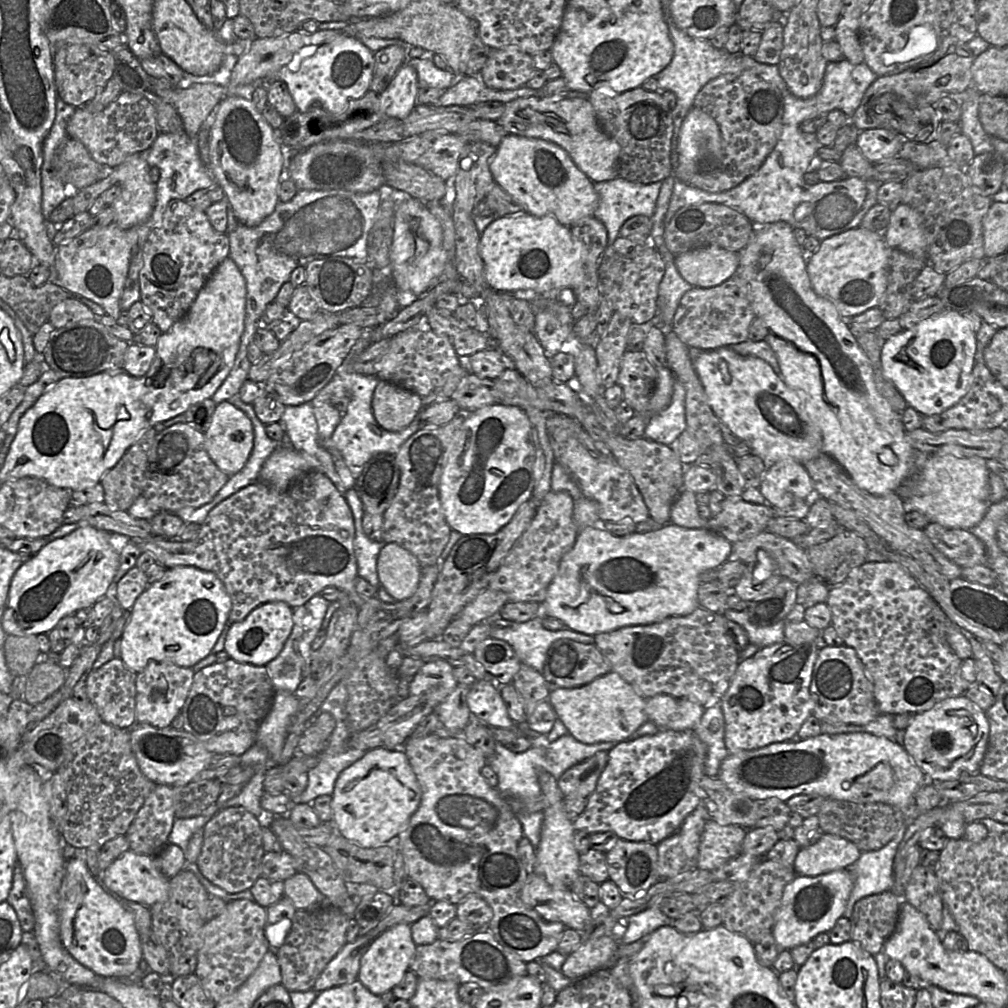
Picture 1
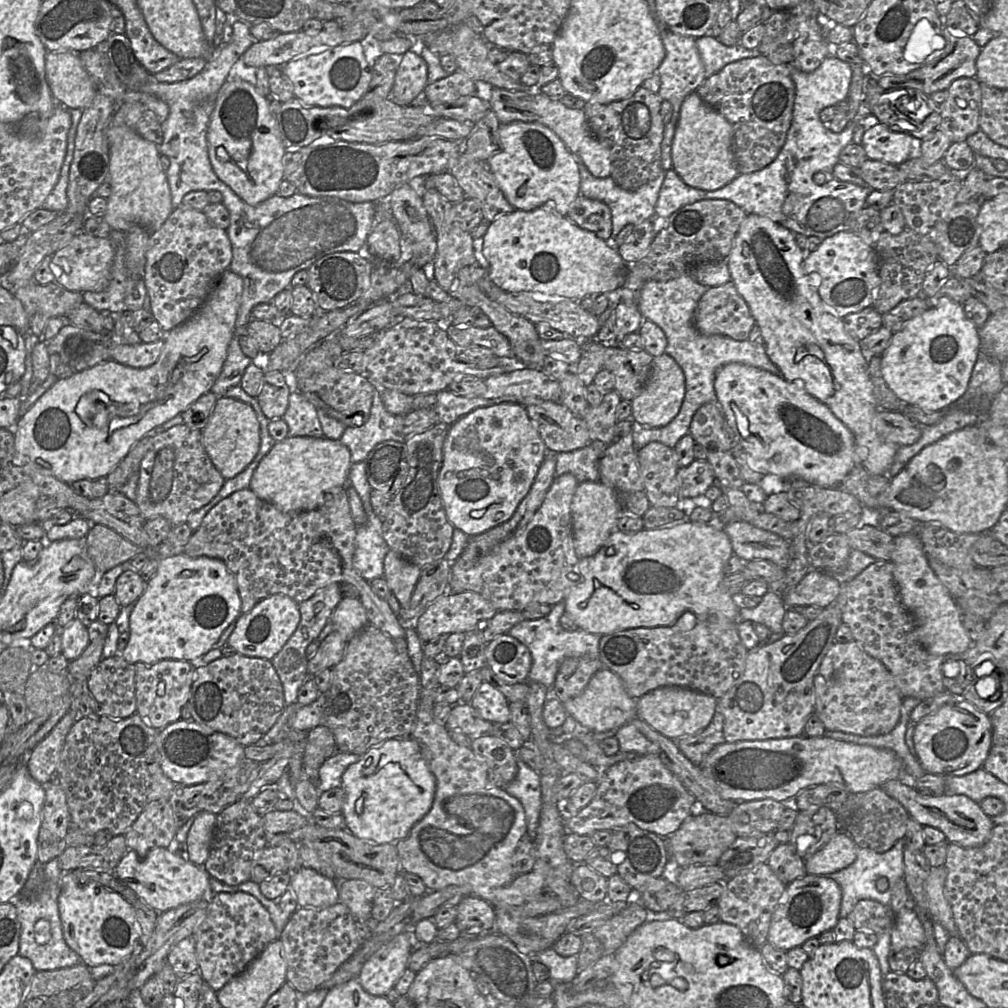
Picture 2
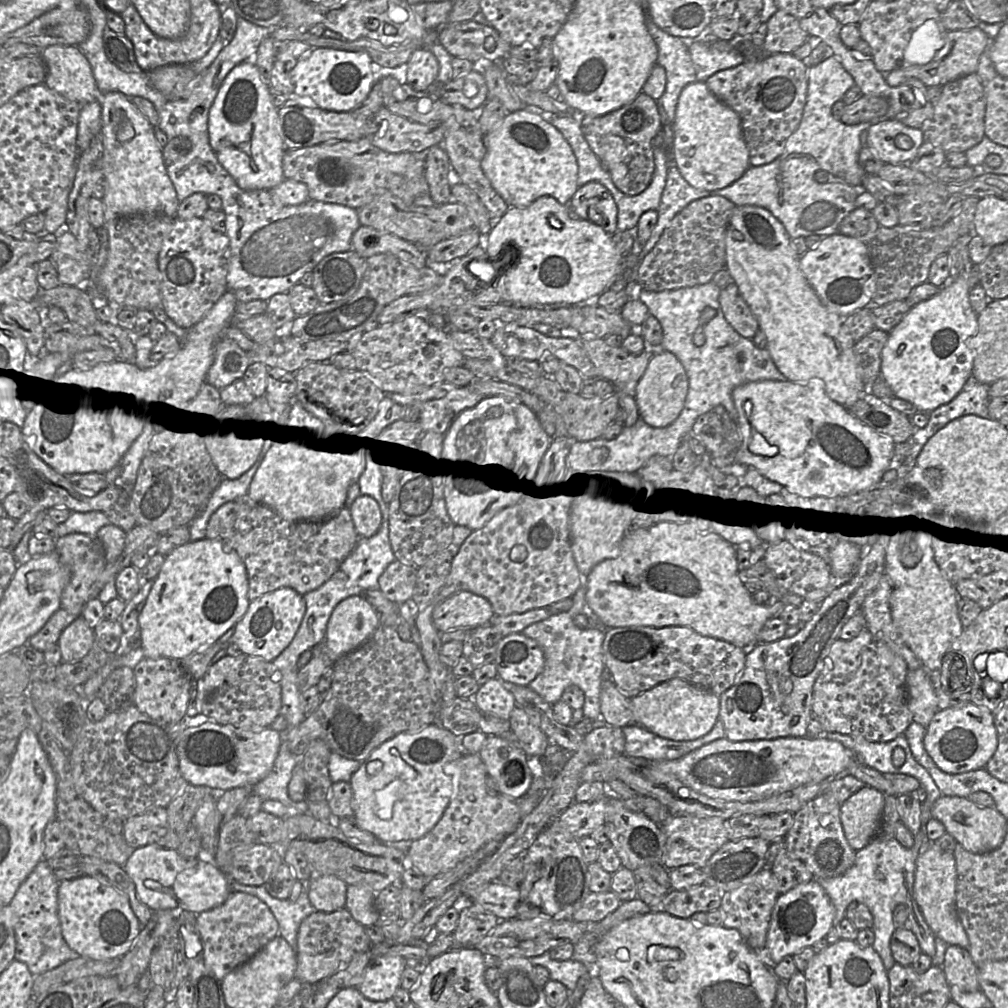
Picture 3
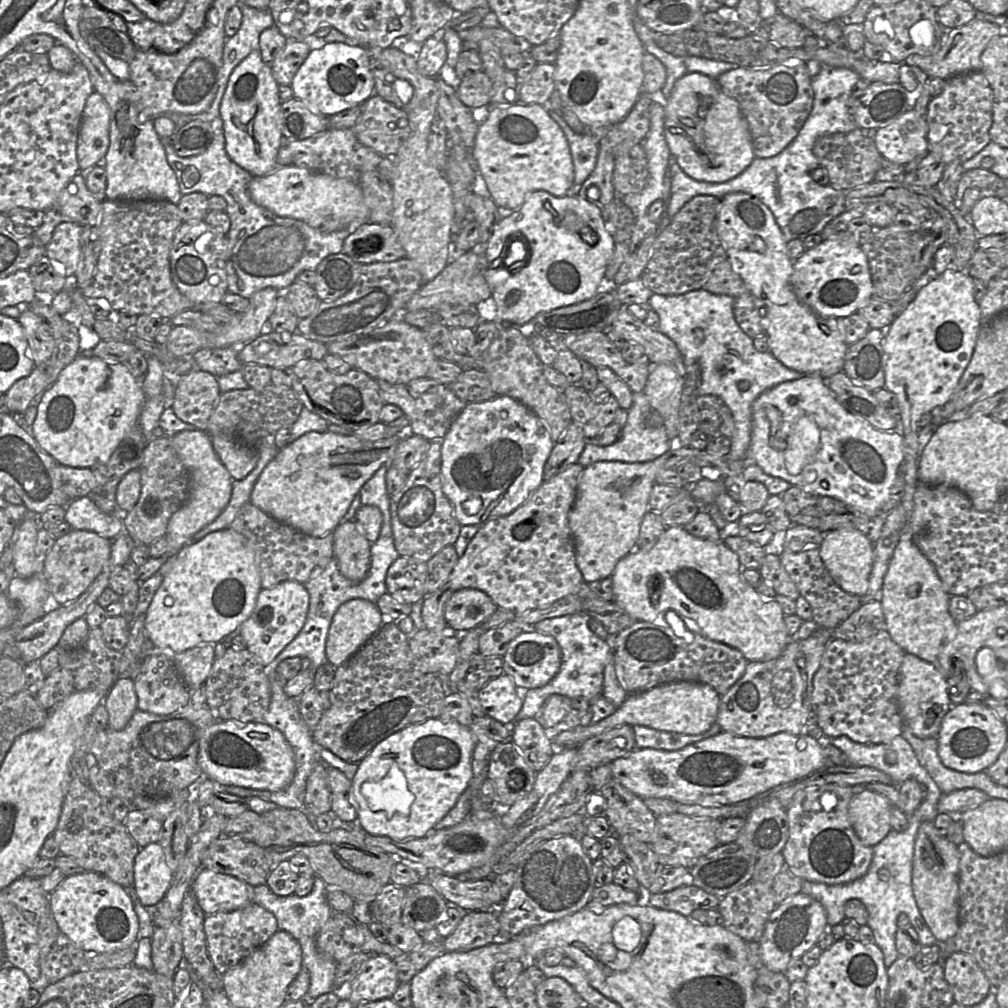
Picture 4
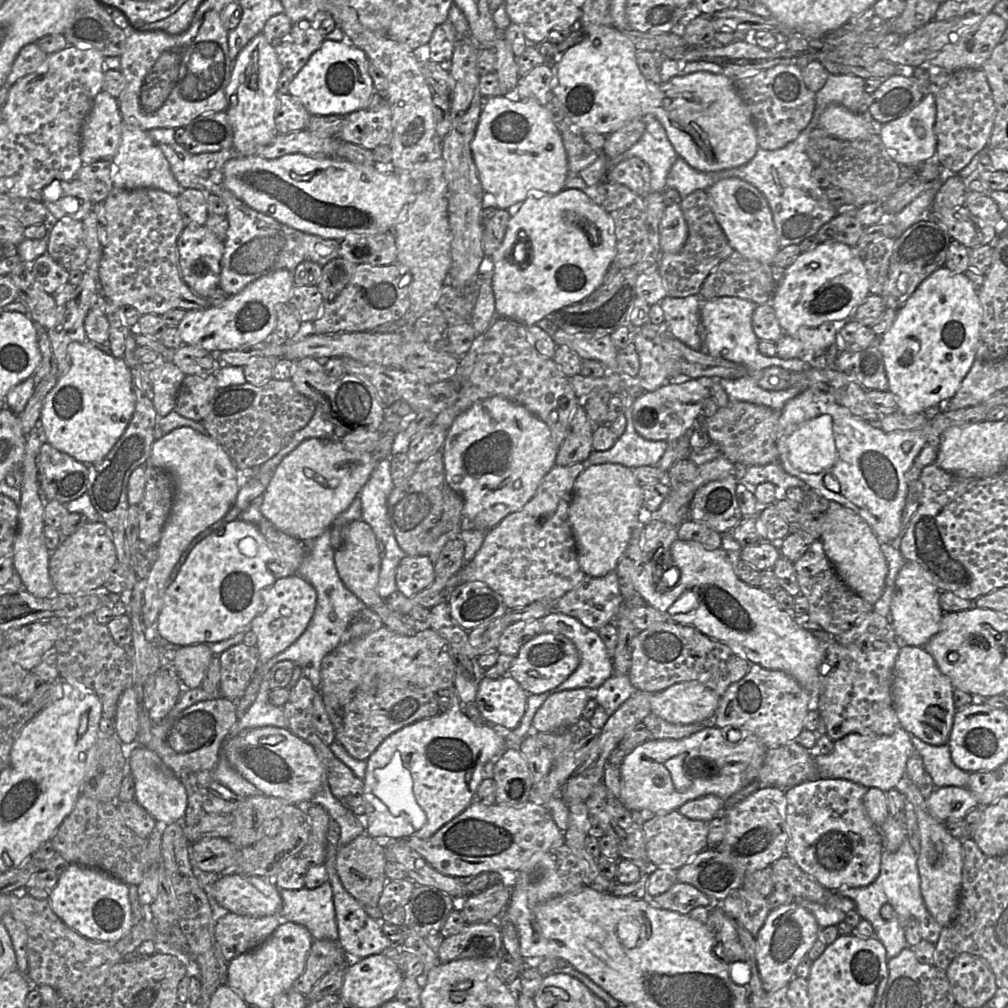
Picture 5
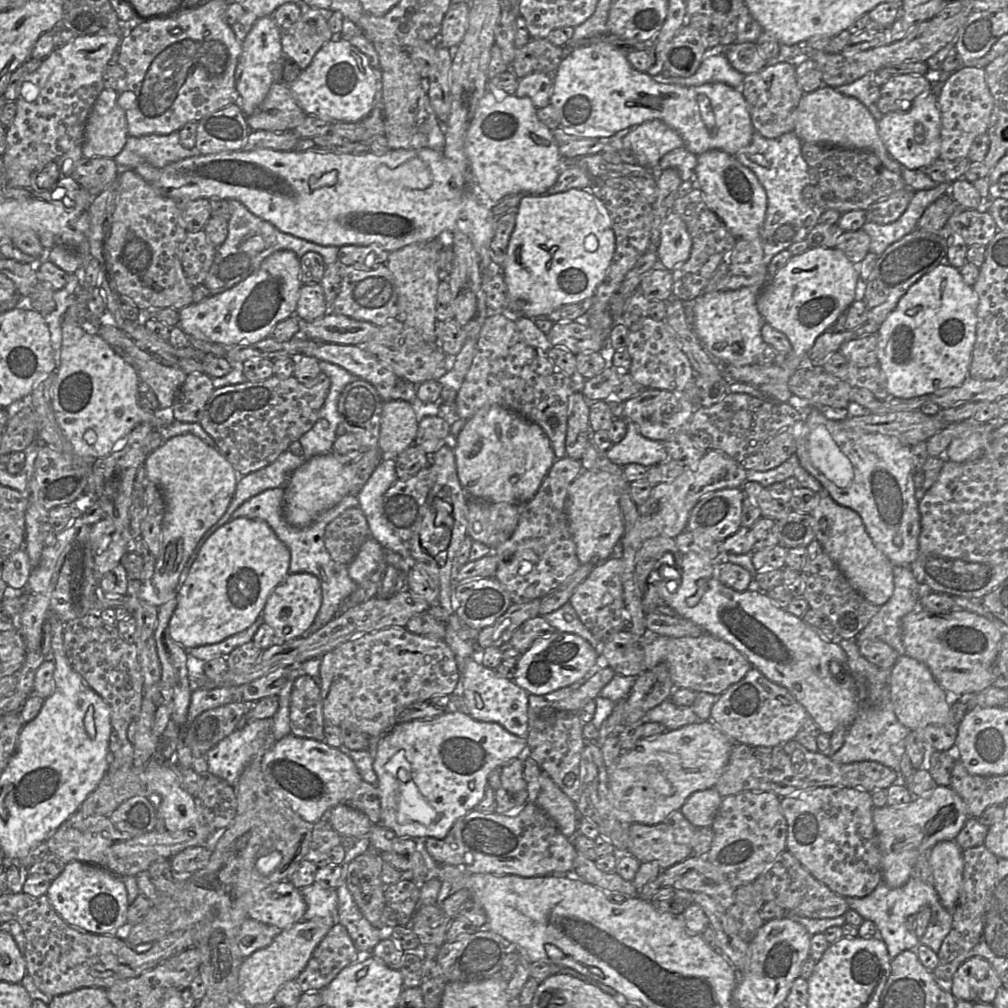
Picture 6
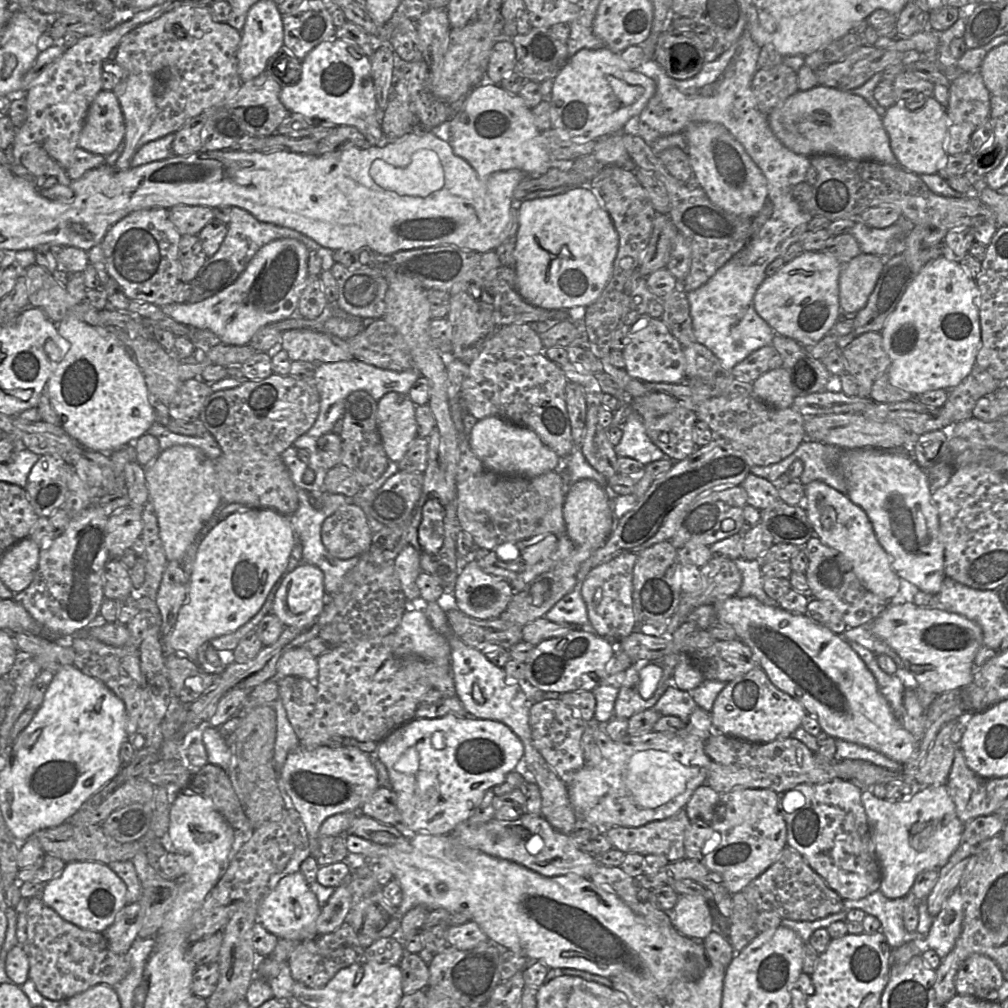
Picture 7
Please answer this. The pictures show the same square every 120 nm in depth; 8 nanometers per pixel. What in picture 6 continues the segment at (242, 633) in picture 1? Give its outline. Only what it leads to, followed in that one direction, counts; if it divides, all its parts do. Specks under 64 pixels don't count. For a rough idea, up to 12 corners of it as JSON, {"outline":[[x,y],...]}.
{"outline":[[289,573],[269,595],[263,622],[275,645],[303,636],[322,603],[319,579]]}

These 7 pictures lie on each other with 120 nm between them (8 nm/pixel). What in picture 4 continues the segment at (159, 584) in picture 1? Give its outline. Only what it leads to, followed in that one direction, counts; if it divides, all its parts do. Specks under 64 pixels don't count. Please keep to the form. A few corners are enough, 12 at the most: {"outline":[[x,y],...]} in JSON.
{"outline":[[231,528],[185,545],[146,613],[148,638],[217,644],[262,589]]}

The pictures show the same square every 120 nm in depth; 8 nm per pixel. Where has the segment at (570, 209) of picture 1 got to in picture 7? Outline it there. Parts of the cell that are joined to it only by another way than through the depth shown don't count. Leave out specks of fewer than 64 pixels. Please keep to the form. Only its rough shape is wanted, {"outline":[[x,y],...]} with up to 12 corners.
{"outline":[[482,81],[446,129],[480,178],[551,168],[532,109]]}

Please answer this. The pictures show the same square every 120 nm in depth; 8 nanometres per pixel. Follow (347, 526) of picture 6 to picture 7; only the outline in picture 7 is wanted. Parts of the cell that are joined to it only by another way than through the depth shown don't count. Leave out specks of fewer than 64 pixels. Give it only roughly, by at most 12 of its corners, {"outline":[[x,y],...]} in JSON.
{"outline":[[356,504],[342,506],[322,526],[335,558],[369,552],[373,534]]}

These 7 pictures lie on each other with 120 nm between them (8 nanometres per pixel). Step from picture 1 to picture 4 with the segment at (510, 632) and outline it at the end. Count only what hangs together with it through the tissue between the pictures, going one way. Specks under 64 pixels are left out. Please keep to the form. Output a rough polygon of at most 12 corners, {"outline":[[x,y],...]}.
{"outline":[[583,612],[531,628],[561,649],[559,672],[524,690],[516,721],[536,718],[553,694],[591,701],[602,694],[611,641]]}

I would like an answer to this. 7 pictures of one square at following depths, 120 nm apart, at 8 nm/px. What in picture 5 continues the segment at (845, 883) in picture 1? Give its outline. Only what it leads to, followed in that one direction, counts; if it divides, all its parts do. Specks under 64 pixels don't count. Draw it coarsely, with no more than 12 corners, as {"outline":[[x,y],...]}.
{"outline":[[795,903],[770,911],[755,937],[765,991],[795,978],[820,937]]}

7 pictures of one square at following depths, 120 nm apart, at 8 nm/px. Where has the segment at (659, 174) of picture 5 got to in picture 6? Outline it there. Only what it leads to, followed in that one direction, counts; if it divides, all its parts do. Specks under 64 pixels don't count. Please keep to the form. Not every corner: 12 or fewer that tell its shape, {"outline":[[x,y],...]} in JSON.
{"outline":[[652,121],[633,128],[617,152],[623,162],[651,170],[683,147],[680,135]]}

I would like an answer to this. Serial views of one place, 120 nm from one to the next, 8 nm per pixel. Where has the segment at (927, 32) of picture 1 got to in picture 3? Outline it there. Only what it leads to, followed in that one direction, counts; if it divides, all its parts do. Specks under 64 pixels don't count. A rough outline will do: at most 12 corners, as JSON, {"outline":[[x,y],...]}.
{"outline":[[928,19],[913,32],[905,49],[909,65],[929,63],[945,36]]}

